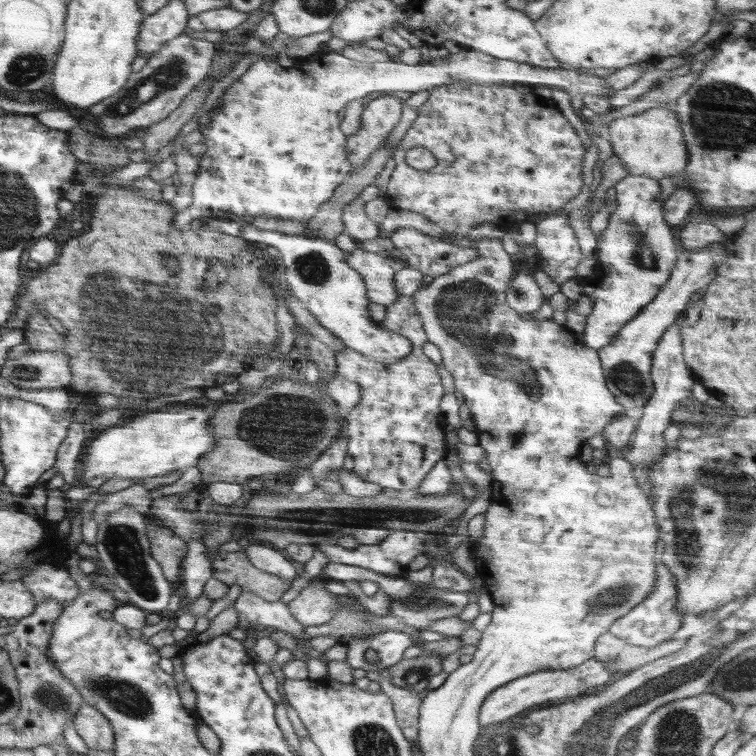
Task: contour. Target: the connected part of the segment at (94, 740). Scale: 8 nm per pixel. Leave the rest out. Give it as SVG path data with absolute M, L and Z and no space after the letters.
M83 704L80 707L80 712L74 718L73 727L84 739L89 750L104 749L104 751L108 751L113 748L114 729L112 729L112 724L92 705Z

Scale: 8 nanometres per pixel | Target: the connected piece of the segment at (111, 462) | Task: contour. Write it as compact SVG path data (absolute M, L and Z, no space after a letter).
M186 405L166 406L161 411L136 414L134 420L128 420L118 426L92 434L89 451L82 460L83 485L101 487L104 482L114 478L148 478L166 475L188 467L197 466L200 456L216 448L218 439L212 433L210 418L216 412L214 406Z

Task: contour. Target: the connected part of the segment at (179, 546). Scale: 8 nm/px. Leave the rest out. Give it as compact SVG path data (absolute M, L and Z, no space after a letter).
M147 521L146 534L151 546L151 556L160 564L164 578L174 587L179 587L180 562L188 552L186 542L176 536L174 531L156 521Z

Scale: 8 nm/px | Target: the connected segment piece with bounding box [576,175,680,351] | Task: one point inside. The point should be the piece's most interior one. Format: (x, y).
(637, 250)

